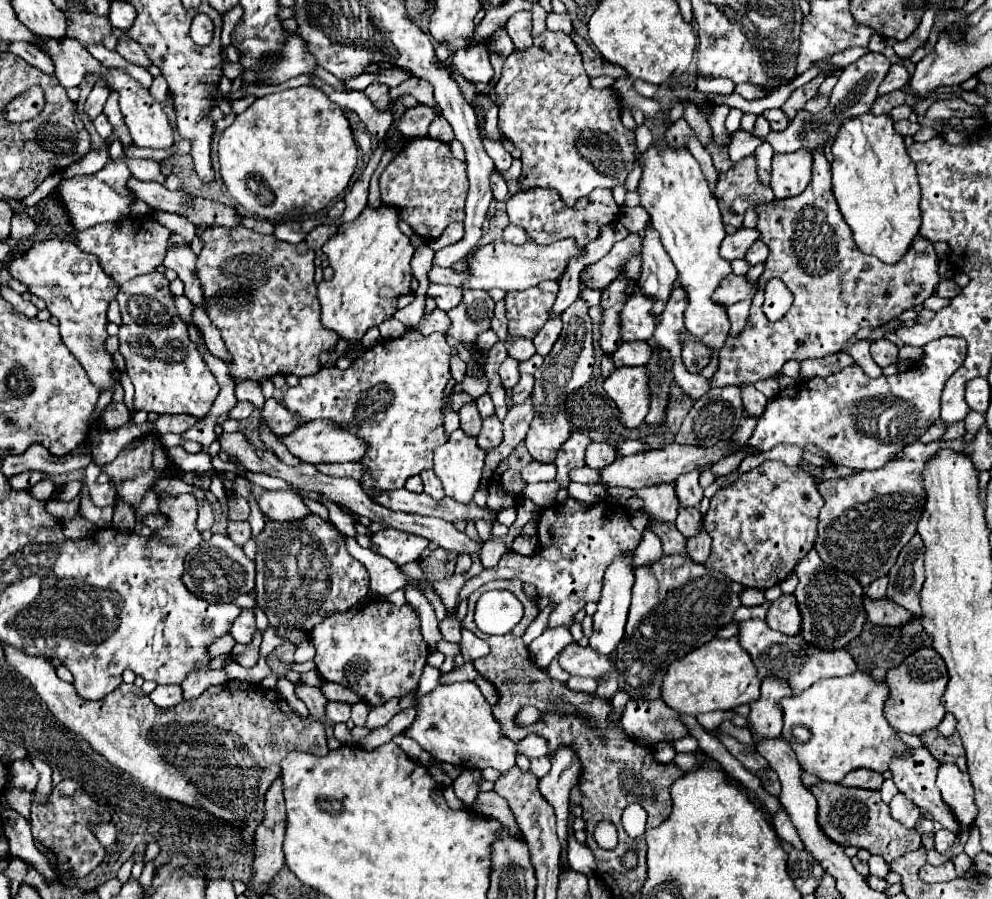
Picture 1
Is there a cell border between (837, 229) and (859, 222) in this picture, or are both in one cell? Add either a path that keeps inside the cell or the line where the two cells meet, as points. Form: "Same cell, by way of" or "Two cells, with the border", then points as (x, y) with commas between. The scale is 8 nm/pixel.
Two cells, with the border (837, 201), (839, 211), (842, 211), (843, 219), (846, 220), (846, 224), (851, 228), (855, 247), (862, 251)

